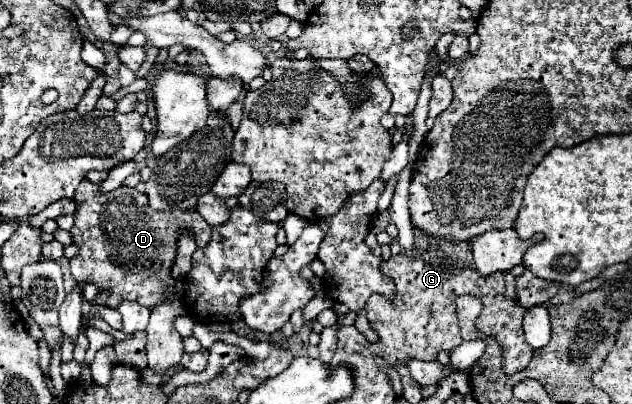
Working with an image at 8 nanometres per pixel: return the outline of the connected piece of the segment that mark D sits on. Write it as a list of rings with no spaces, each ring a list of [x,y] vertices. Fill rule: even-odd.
[[[84,180],[74,196],[76,202],[76,222],[72,232],[74,244],[80,248],[78,254],[70,260],[72,266],[72,276],[78,282],[90,282],[98,286],[98,292],[108,292],[108,300],[104,306],[108,308],[118,308],[122,300],[138,302],[144,306],[144,284],[158,284],[158,270],[170,270],[176,258],[176,230],[180,226],[192,226],[194,230],[195,241],[198,247],[205,247],[208,240],[212,238],[212,230],[206,224],[206,220],[196,212],[152,212],[148,208],[148,198],[140,194],[136,188],[120,186],[114,192],[100,194],[96,184],[90,184]]]

